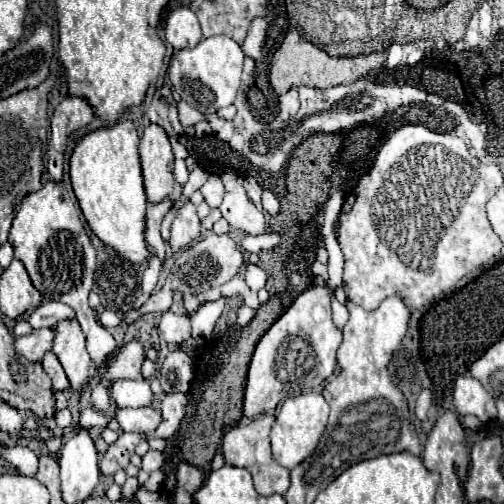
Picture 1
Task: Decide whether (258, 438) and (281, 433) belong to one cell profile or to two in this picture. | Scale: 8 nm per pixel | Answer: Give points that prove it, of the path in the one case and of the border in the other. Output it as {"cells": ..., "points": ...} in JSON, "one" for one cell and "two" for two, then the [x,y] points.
{"cells":"two","points":[[274,412],[275,422],[269,435],[271,453],[276,464],[290,471]]}

